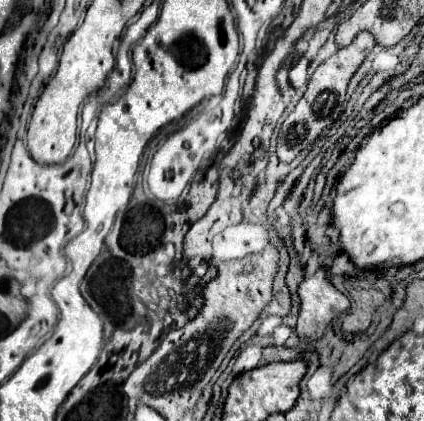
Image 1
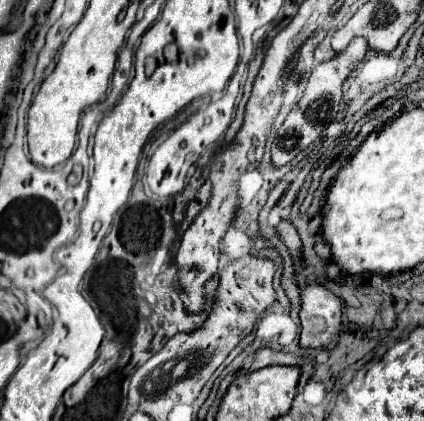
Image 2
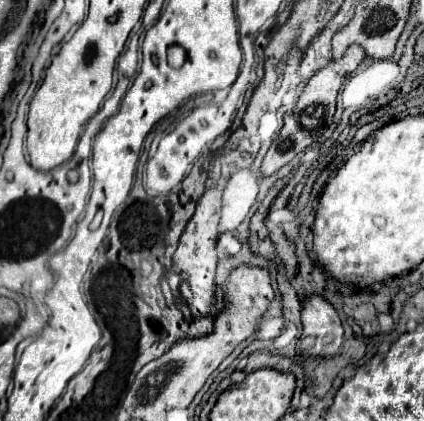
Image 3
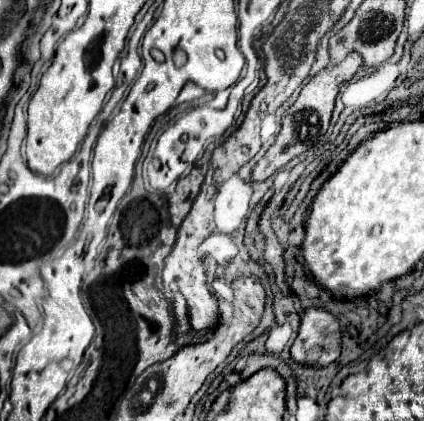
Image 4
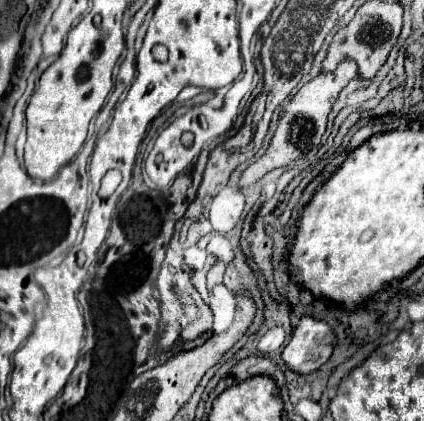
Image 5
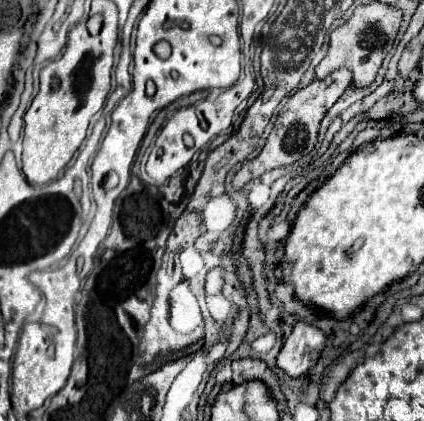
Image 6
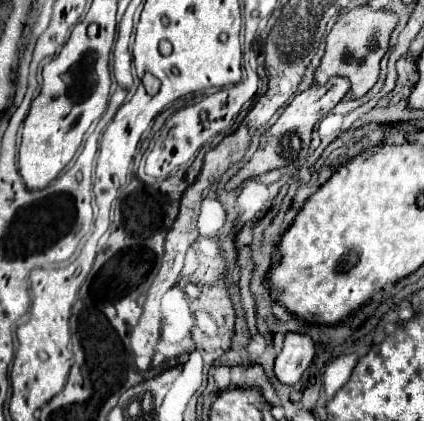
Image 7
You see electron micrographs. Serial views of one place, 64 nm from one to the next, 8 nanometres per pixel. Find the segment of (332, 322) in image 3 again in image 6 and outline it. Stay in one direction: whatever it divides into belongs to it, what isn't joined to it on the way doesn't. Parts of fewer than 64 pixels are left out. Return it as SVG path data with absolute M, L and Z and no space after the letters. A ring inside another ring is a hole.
M298 322L278 354L278 368L290 378L300 378L316 364L324 342L326 334L322 330Z

